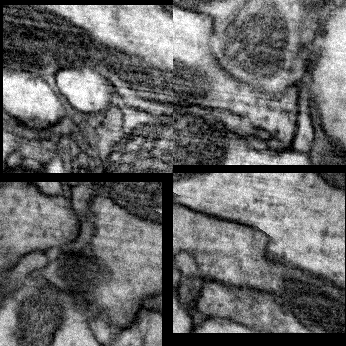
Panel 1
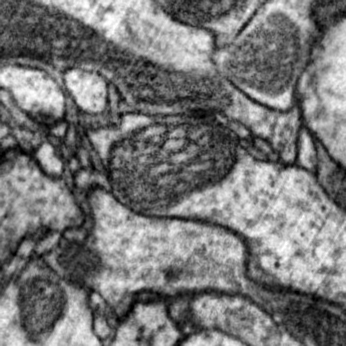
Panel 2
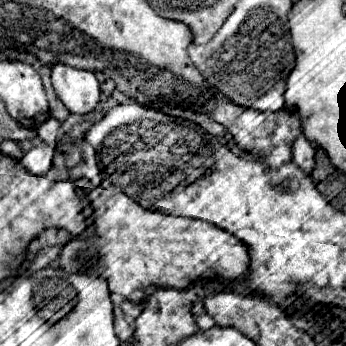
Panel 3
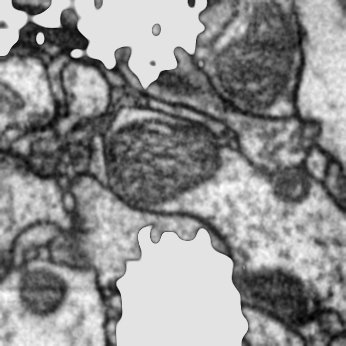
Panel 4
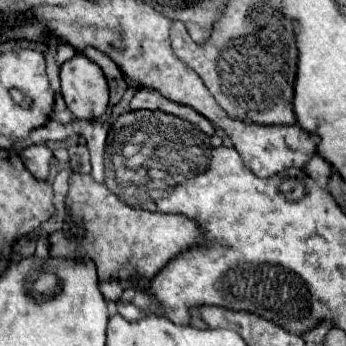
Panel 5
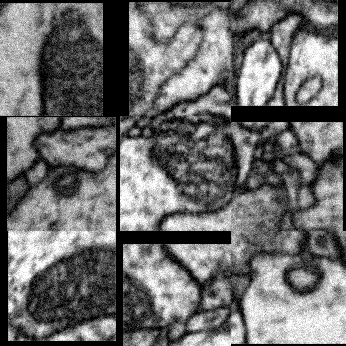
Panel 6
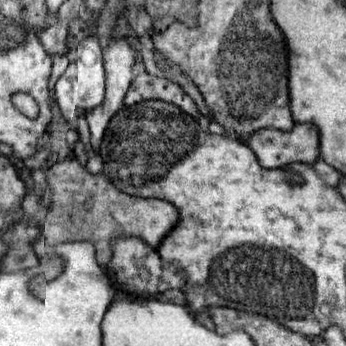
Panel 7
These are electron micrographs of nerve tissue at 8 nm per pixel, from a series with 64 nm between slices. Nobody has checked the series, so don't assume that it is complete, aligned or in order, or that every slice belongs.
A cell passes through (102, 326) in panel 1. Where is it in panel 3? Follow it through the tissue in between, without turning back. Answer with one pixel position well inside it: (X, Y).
(126, 333)

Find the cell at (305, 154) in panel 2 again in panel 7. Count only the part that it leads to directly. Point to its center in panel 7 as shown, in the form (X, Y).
(332, 176)

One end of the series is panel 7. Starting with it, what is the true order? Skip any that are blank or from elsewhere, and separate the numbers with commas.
7, 6, 5, 4, 3, 2, 1

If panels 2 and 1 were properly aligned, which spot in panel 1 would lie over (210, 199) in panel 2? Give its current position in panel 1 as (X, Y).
(198, 187)

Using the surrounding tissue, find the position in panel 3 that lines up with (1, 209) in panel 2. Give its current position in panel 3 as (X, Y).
(11, 218)

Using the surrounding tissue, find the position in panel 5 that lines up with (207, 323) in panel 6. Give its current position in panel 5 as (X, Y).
(152, 307)

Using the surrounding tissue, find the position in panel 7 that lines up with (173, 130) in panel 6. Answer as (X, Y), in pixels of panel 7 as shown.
(184, 123)

